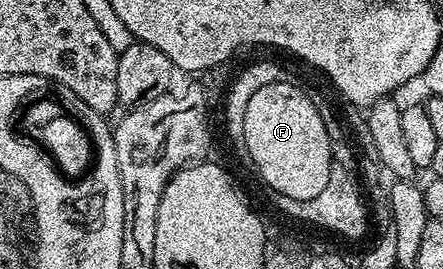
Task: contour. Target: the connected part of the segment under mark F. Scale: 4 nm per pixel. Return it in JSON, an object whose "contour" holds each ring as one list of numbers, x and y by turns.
{"contour":[[271,84,253,94,244,114,244,154,249,155,257,175,277,195,314,199,323,193,333,168,333,154,319,117,318,100,298,84]]}

